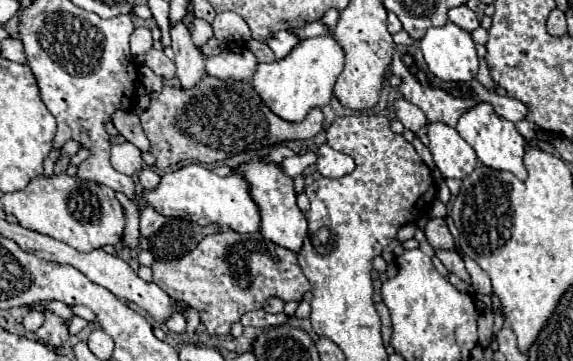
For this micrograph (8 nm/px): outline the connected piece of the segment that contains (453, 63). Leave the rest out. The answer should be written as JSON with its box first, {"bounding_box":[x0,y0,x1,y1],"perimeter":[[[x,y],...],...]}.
{"bounding_box":[420,23,478,81],"perimeter":[[[454,23],[430,27],[420,39],[428,69],[442,81],[470,81],[478,73],[476,45],[468,31]]]}

